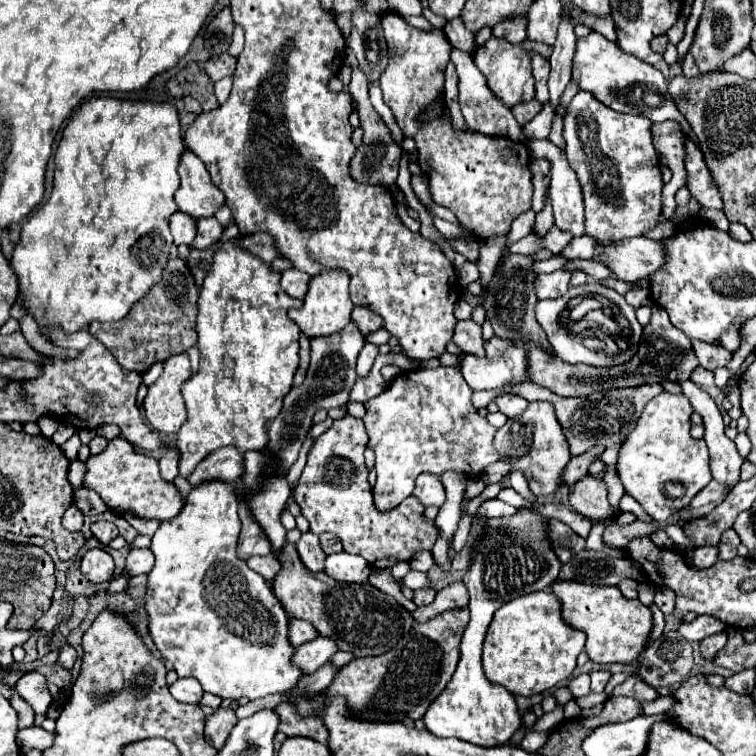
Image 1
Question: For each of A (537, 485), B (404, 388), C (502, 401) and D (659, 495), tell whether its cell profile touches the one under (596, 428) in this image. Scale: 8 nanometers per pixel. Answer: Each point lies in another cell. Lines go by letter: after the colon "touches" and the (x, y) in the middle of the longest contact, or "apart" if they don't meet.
A: touches (557, 421)
B: touches (471, 401)
C: touches (512, 392)
D: touches (640, 415)

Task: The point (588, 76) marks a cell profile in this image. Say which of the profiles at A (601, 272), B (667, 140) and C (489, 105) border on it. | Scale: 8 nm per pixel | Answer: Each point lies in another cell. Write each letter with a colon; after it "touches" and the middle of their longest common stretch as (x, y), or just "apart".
A: apart
B: touches (669, 119)
C: apart

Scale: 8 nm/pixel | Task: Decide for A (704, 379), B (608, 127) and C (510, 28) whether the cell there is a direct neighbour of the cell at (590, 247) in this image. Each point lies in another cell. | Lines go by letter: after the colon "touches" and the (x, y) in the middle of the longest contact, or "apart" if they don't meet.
A: apart
B: touches (593, 237)
C: apart

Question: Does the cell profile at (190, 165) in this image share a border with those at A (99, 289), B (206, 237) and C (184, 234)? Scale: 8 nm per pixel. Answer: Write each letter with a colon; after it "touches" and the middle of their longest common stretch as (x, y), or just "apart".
A: touches (180, 180)
B: touches (205, 216)
C: touches (187, 213)

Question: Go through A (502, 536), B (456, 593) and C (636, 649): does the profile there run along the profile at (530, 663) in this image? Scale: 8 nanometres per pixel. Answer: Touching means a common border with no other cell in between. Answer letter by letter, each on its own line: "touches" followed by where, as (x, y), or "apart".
A: touches (485, 638)
B: apart
C: touches (568, 621)

